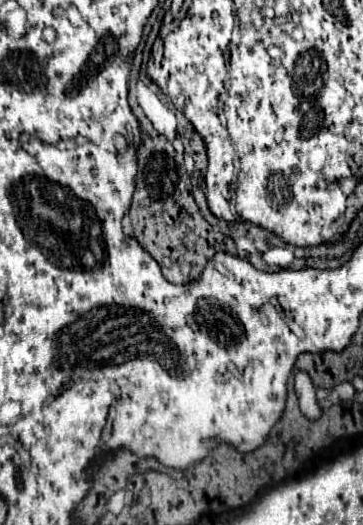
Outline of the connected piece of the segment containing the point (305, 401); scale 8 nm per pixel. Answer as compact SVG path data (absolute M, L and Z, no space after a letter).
M306 371L296 373L296 395L300 399L300 409L308 419L318 419L322 415L320 405L316 403L316 385L312 383Z

